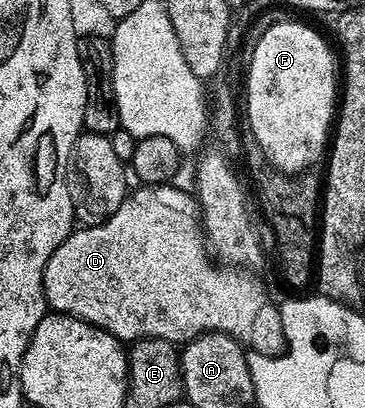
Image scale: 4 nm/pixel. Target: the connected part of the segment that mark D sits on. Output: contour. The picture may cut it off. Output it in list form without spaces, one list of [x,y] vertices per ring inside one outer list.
[[[166,184],[164,186],[142,185],[141,190],[129,192],[125,199],[113,215],[98,221],[96,224],[85,224],[87,226],[74,229],[73,233],[55,248],[51,260],[47,260],[45,265],[45,275],[43,276],[43,288],[45,289],[45,301],[50,311],[58,314],[69,314],[73,318],[82,318],[84,322],[90,322],[100,330],[106,330],[109,334],[132,344],[138,338],[158,338],[167,340],[174,344],[184,344],[190,342],[192,338],[199,337],[200,334],[207,334],[210,330],[220,334],[230,334],[236,342],[248,348],[254,354],[267,354],[276,356],[285,350],[285,333],[281,323],[281,311],[271,299],[265,295],[265,286],[256,278],[256,273],[245,268],[222,268],[211,257],[206,245],[203,227],[199,221],[199,210],[192,201],[185,199],[185,194],[181,190],[176,190],[176,185]]]

